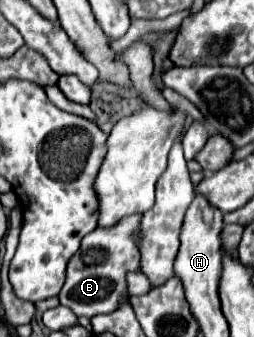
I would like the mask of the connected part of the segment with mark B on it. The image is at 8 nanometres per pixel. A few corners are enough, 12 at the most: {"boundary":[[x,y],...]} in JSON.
{"boundary":[[140,216],[96,228],[70,258],[60,304],[92,318],[128,296]]}

